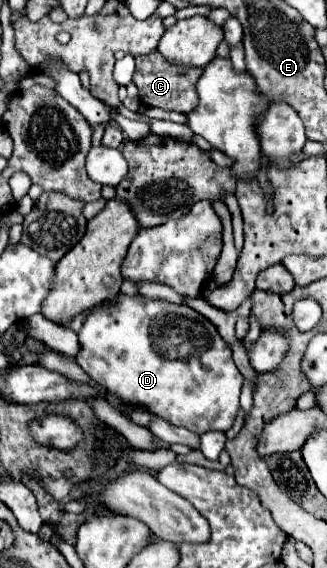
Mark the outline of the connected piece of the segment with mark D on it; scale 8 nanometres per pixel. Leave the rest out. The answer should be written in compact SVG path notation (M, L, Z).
M119 293L117 305L97 307L95 311L91 311L79 331L79 343L79 367L93 381L115 393L121 401L129 405L143 405L167 423L185 427L197 435L203 435L207 431L231 429L239 411L243 375L235 367L231 349L221 339L221 335L217 335L213 323L209 323L209 319L205 319L191 307Z

